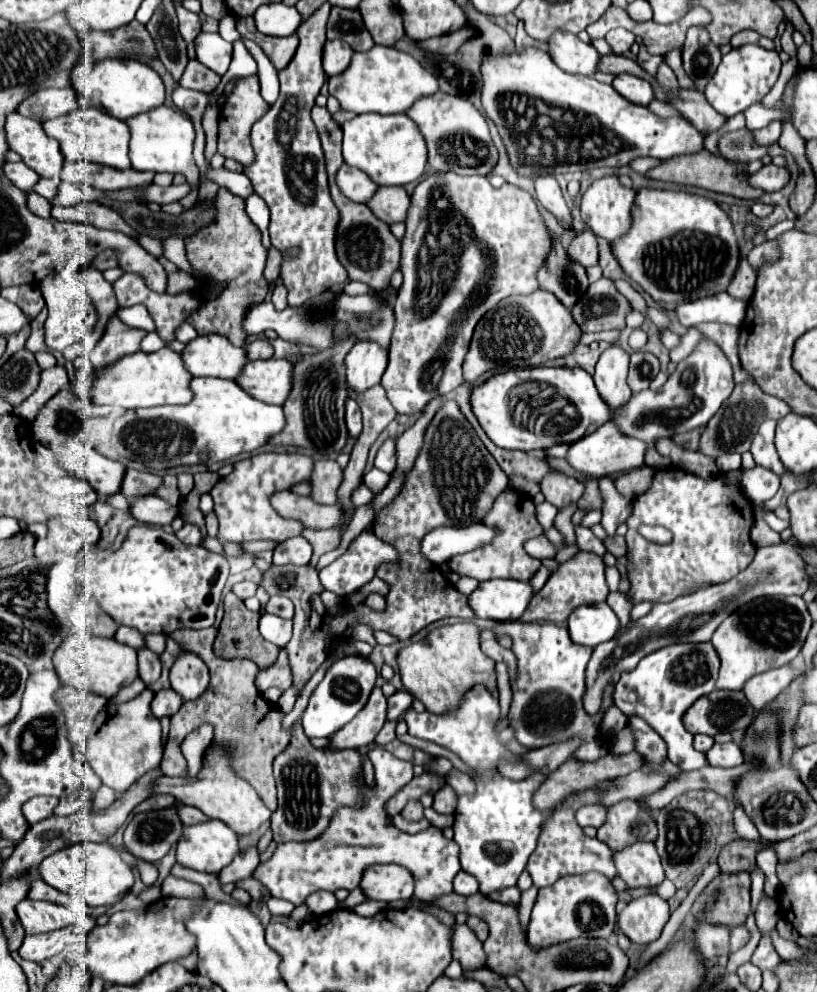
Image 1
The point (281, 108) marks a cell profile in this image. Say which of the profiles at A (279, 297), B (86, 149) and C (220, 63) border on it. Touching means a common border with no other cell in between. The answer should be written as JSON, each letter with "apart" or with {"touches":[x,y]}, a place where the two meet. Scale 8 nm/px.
{"A":{"touches":[286,293]},"B":"apart","C":"apart"}

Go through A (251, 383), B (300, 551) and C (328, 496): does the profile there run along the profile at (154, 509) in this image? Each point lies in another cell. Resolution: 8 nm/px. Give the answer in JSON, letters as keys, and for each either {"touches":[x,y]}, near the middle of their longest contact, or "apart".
{"A":"apart","B":"apart","C":"apart"}

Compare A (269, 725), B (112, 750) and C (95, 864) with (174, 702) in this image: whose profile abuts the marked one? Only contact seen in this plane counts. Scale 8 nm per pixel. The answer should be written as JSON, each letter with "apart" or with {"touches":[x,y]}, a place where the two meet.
{"A":{"touches":[177,710]},"B":{"touches":[150,708]},"C":"apart"}

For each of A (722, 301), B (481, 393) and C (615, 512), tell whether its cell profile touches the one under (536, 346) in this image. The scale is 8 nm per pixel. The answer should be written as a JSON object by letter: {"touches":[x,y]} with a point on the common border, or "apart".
{"A":"apart","B":{"touches":[523,368]},"C":"apart"}

